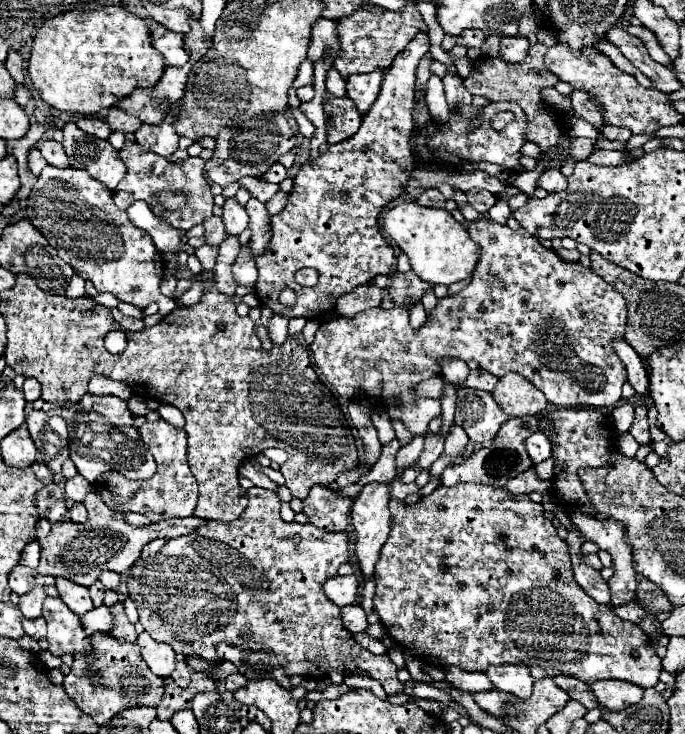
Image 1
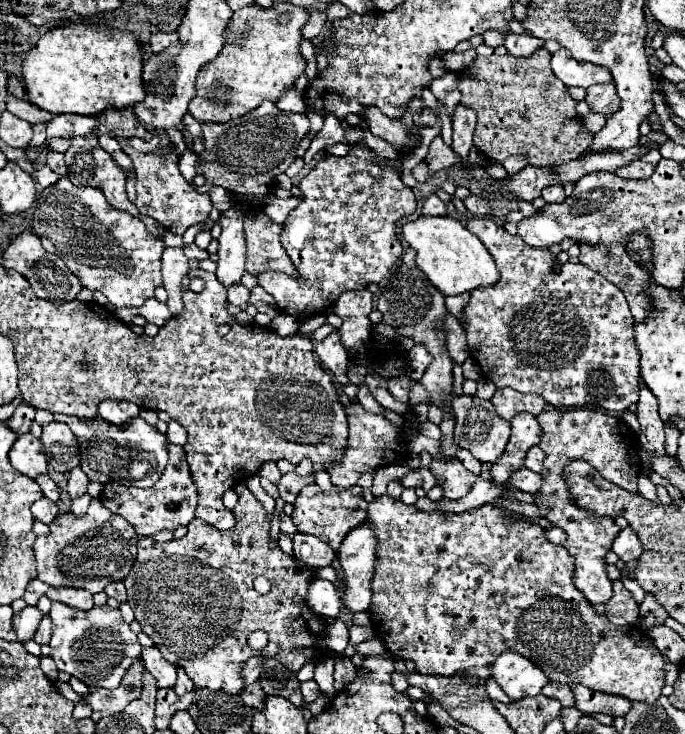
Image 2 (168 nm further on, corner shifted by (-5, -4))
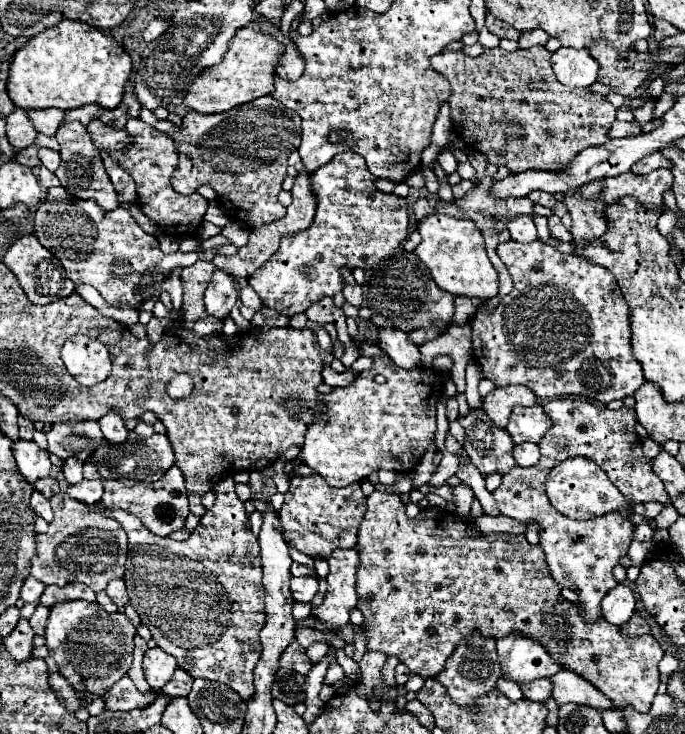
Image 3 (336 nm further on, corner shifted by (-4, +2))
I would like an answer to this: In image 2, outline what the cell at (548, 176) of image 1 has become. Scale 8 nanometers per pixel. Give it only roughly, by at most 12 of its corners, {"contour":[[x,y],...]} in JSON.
{"contour":[[561,184],[545,188],[545,202],[563,202],[565,188]]}

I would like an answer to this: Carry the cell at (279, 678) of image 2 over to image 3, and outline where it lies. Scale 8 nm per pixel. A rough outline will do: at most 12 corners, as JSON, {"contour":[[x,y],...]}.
{"contour":[[280,668],[272,698],[288,706],[304,702],[306,678]]}

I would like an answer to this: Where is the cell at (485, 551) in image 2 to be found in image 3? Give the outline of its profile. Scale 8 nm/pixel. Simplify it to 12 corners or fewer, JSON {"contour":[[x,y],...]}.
{"contour":[[374,490],[366,650],[432,678],[472,628],[520,632],[648,712],[664,652],[562,598],[524,534],[466,536]]}

